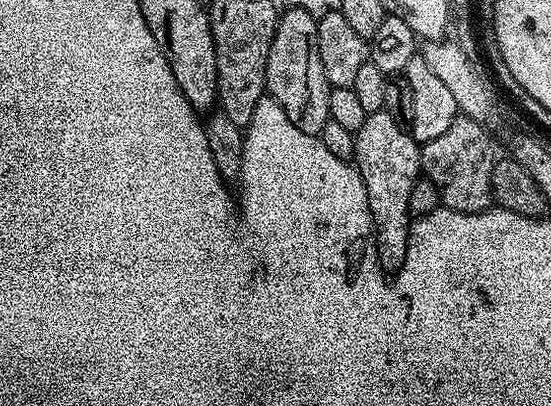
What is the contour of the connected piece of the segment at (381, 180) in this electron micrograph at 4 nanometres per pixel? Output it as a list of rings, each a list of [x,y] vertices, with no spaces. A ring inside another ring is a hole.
[[[385,112],[368,113],[355,135],[354,166],[359,170],[367,192],[367,208],[371,216],[371,231],[375,234],[377,263],[384,274],[394,275],[405,263],[409,251],[408,235],[411,233],[412,215],[409,195],[413,183],[421,175],[419,163],[420,142],[404,126],[398,125]]]

